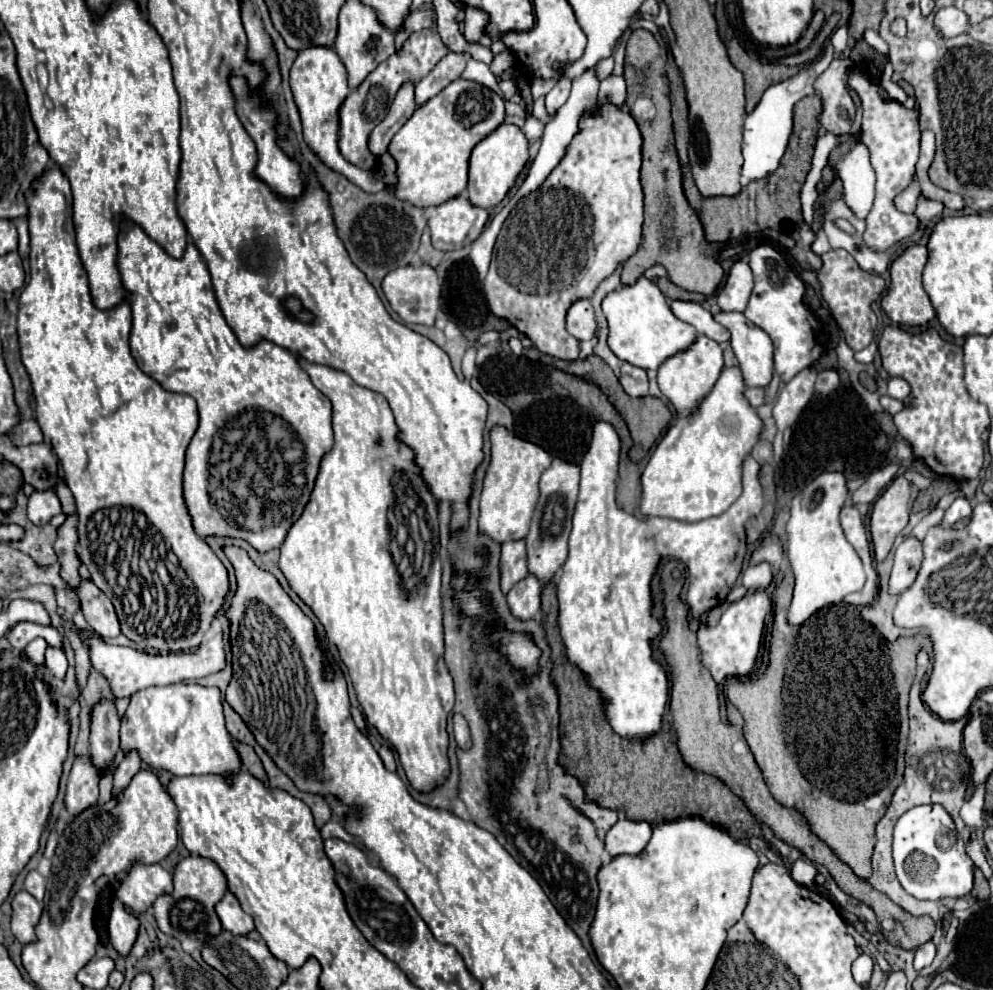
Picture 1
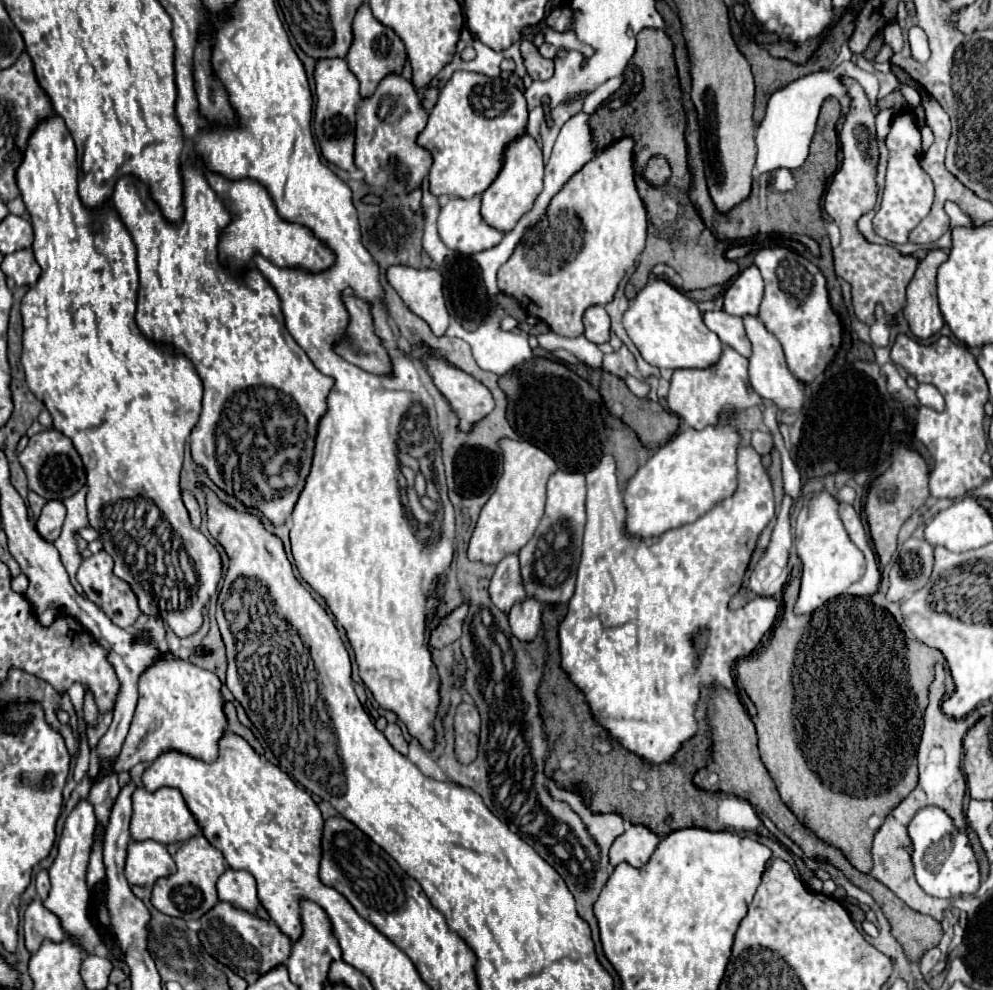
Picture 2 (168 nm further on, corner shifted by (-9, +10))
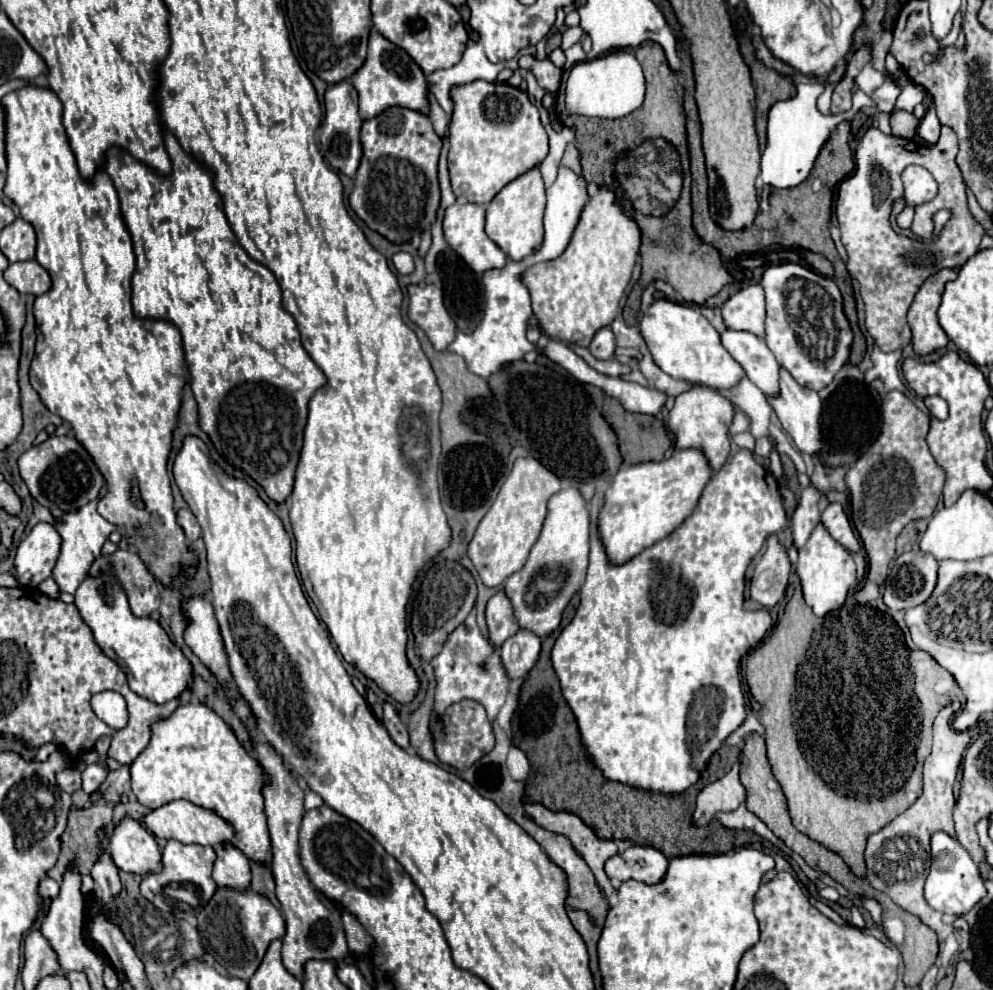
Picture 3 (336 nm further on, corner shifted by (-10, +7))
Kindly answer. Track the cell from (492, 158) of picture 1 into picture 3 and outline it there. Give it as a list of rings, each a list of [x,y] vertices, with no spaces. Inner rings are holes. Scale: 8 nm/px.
[[[539,168],[519,176],[507,184],[487,206],[487,236],[507,254],[509,260],[519,262],[525,256],[537,252],[543,244],[543,210],[545,210],[545,186],[539,176]]]

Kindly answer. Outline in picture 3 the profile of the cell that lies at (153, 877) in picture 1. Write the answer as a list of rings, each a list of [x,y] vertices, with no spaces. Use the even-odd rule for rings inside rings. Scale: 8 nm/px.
[[[129,816],[121,818],[121,822],[111,830],[109,836],[109,852],[117,868],[141,874],[159,872],[161,848],[155,836],[139,822]]]

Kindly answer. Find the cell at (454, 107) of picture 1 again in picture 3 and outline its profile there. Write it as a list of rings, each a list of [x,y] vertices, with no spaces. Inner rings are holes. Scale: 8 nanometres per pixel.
[[[475,80],[475,84],[453,88],[451,98],[455,100],[455,112],[449,126],[449,136],[451,136],[449,174],[451,174],[453,192],[457,198],[471,204],[489,204],[505,184],[541,166],[541,162],[547,158],[549,138],[539,120],[539,110],[535,104],[531,104],[529,96],[521,92],[519,88],[513,88],[509,84]]]

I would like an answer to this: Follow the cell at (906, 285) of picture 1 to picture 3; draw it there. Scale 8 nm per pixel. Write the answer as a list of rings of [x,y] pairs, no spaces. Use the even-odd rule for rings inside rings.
[[[941,270],[935,276],[927,278],[909,308],[907,320],[913,332],[913,350],[919,356],[927,356],[935,350],[941,350],[949,342],[947,334],[937,322],[937,308],[941,304],[945,284],[955,278],[957,270]]]

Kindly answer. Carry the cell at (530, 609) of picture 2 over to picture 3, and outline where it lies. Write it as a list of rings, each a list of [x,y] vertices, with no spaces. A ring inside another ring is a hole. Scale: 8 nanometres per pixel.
[[[519,630],[511,636],[501,648],[501,666],[505,676],[511,680],[527,676],[527,672],[535,666],[541,650],[541,640],[533,632]]]

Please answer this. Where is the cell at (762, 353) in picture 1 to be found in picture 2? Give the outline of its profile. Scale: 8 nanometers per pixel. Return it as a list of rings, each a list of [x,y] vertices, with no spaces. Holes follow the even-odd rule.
[[[744,315],[742,319],[744,319],[746,335],[748,335],[750,343],[752,343],[752,355],[750,355],[750,367],[748,367],[752,387],[754,387],[762,397],[772,399],[772,401],[774,401],[780,409],[784,409],[784,411],[786,411],[786,409],[798,409],[798,407],[802,407],[802,403],[804,403],[804,385],[788,371],[780,341],[774,337],[774,333],[770,333],[770,331],[766,329],[766,325],[764,325],[758,317]]]

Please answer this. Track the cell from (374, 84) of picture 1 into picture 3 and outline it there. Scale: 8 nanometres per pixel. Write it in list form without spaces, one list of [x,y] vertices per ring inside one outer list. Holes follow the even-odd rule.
[[[389,108],[381,116],[363,122],[361,144],[363,160],[355,176],[349,206],[373,232],[391,244],[411,242],[413,236],[429,230],[437,218],[441,202],[437,166],[443,142],[425,114]]]

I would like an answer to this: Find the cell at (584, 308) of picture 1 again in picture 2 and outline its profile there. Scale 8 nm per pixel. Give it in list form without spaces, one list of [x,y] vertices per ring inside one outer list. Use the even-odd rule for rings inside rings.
[[[592,305],[584,313],[584,335],[592,343],[604,343],[610,337],[610,317],[602,305]]]

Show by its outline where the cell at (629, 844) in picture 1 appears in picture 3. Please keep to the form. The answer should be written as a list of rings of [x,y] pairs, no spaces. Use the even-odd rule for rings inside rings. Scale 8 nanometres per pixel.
[[[631,846],[605,864],[609,878],[615,878],[619,882],[639,880],[645,884],[659,884],[667,874],[667,868],[669,860],[659,850],[643,846]]]

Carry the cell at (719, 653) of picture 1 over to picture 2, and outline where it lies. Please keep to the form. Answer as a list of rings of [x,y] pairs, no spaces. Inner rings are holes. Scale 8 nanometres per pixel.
[[[750,445],[742,447],[738,451],[736,493],[730,499],[718,503],[694,523],[668,529],[660,537],[640,537],[626,531],[628,509],[618,487],[616,463],[610,453],[604,453],[600,463],[586,473],[586,483],[586,529],[576,591],[568,601],[568,613],[558,631],[562,669],[566,669],[574,685],[578,685],[578,689],[586,695],[594,719],[606,727],[622,747],[638,753],[654,765],[670,763],[680,745],[696,735],[694,703],[698,701],[700,685],[708,689],[710,683],[718,683],[732,689],[734,661],[753,653],[764,633],[773,628],[777,619],[779,604],[768,597],[752,599],[738,611],[728,609],[730,597],[736,593],[736,587],[742,585],[744,569],[750,563],[756,541],[762,529],[774,517],[770,477],[762,465],[762,457]],[[702,627],[708,627],[710,637],[706,653],[696,667],[692,635]]]

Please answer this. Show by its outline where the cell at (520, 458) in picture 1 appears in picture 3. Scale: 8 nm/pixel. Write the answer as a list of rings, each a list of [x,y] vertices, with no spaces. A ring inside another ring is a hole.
[[[519,458],[515,462],[509,478],[499,490],[497,500],[479,522],[477,532],[467,548],[467,556],[475,564],[479,578],[487,588],[501,586],[511,574],[525,566],[529,550],[541,534],[541,526],[547,516],[547,502],[559,490],[561,480],[535,458]]]

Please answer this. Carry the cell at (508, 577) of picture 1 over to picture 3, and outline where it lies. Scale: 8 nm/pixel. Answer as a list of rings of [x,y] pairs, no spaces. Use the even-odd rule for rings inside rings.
[[[503,592],[495,594],[487,604],[487,628],[489,628],[489,644],[499,650],[503,642],[517,634],[519,626],[515,624],[515,616],[511,616],[511,604],[507,604],[507,596]]]

